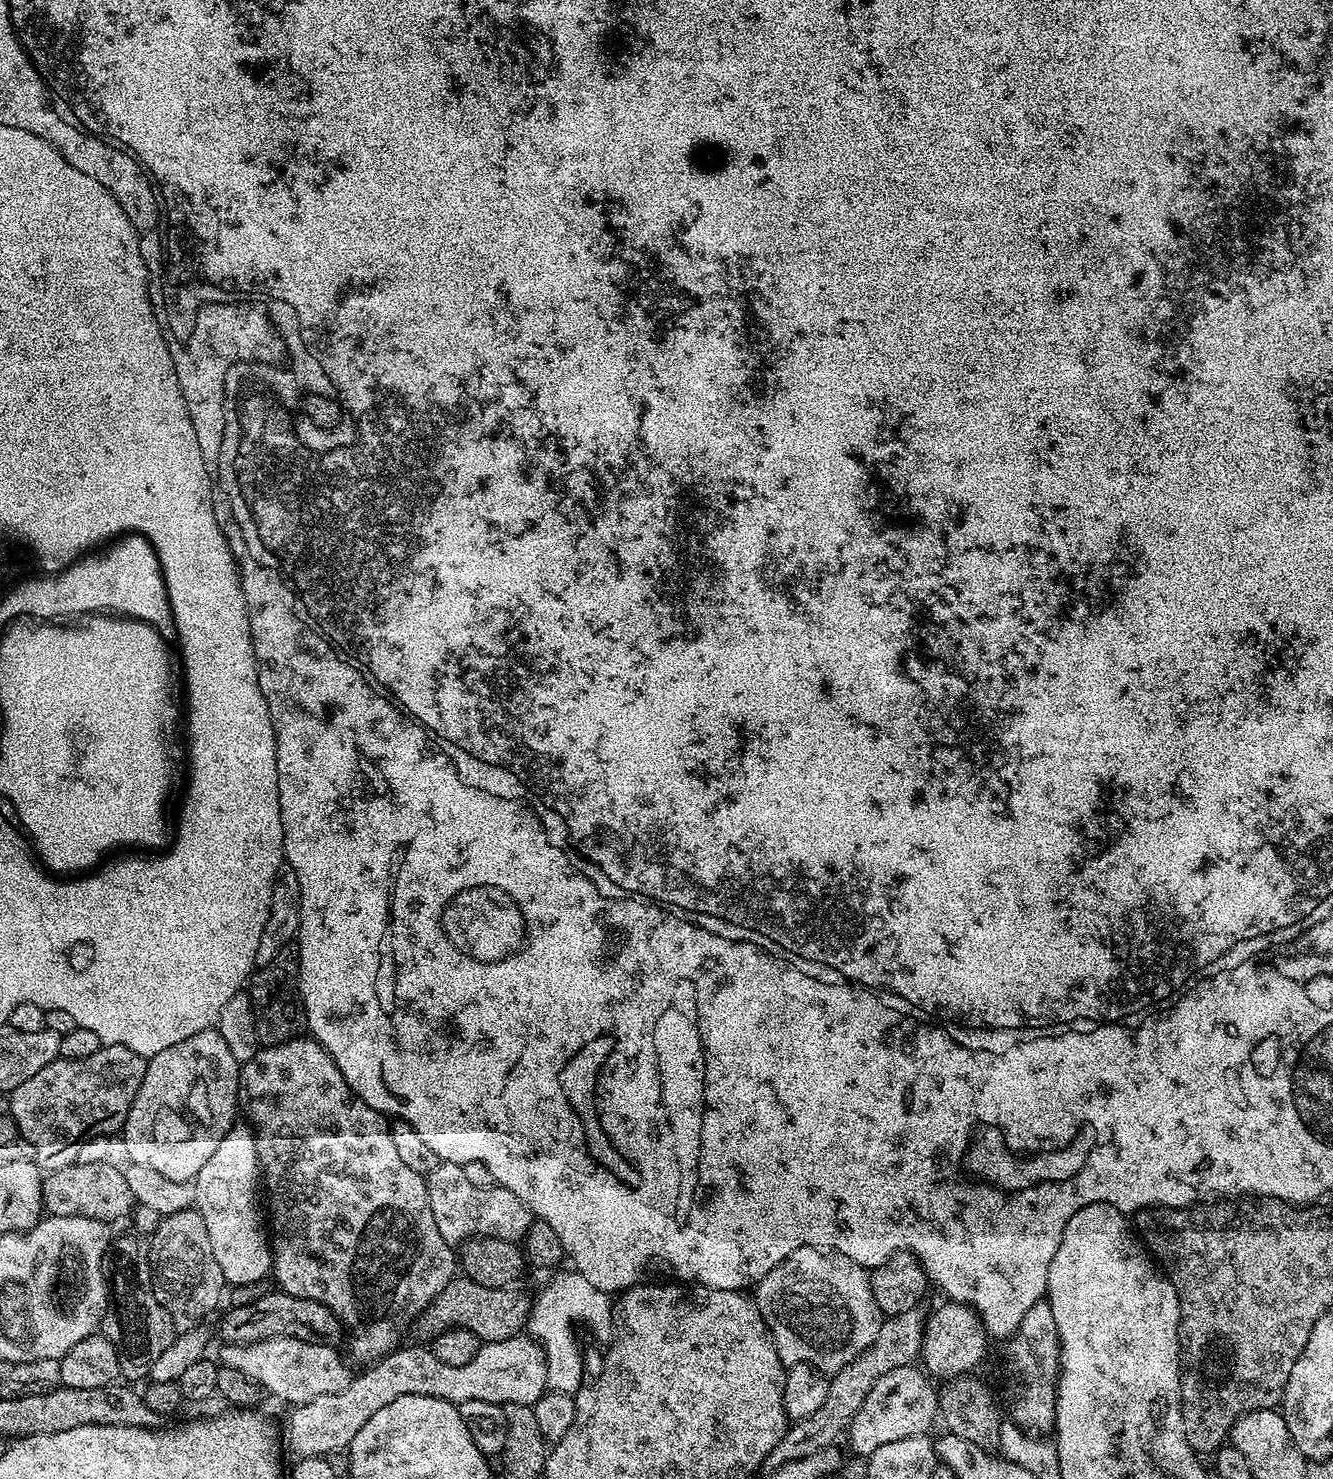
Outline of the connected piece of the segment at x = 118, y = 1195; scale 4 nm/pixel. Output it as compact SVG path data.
M112 1162L80 1165L71 1164L47 1173L43 1177L42 1198L44 1212L50 1216L85 1216L95 1220L113 1222L131 1213L137 1207L137 1200L131 1193L123 1171Z

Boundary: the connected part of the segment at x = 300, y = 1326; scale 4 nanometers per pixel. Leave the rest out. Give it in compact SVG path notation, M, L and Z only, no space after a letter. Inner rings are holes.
M283 1290L275 1291L268 1292L249 1304L240 1304L237 1308L230 1309L220 1320L221 1341L224 1344L253 1344L279 1336L317 1342L335 1341L335 1336L342 1329L342 1321L325 1304L298 1298Z

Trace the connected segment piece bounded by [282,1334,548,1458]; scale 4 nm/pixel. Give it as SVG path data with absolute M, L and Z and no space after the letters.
M517 1334L509 1340L499 1340L493 1344L481 1343L478 1354L474 1354L474 1358L466 1362L466 1366L450 1366L446 1362L438 1362L428 1346L404 1347L397 1347L371 1366L365 1367L361 1376L360 1373L353 1375L346 1390L338 1390L338 1394L322 1394L310 1402L295 1405L289 1411L292 1413L284 1424L284 1432L282 1428L282 1444L287 1455L289 1452L292 1458L328 1458L333 1455L331 1452L343 1453L354 1434L358 1434L358 1430L378 1410L382 1410L382 1406L390 1406L394 1398L433 1396L449 1400L457 1406L467 1400L494 1402L501 1406L531 1406L544 1395L548 1385L544 1349L535 1339L524 1334Z

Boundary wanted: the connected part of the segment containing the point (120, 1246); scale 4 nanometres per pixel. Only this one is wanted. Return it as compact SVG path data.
M135 1235L120 1236L111 1241L104 1256L106 1279L110 1299L99 1331L118 1350L118 1366L121 1377L128 1382L149 1375L154 1358L170 1346L174 1337L170 1314L154 1298L152 1289L152 1267L148 1261L148 1244Z

